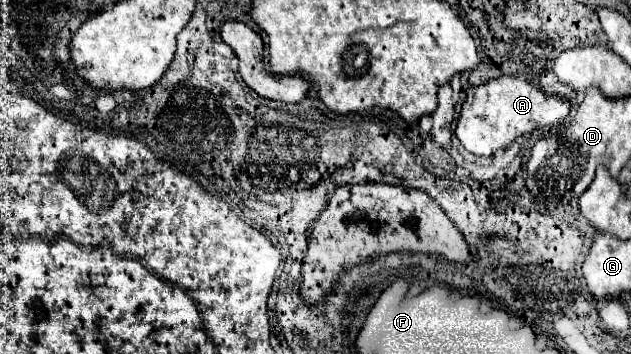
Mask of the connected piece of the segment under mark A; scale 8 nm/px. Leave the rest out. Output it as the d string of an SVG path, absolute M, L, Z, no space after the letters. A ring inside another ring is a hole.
M499 77L485 85L467 89L455 135L469 153L491 157L499 149L507 149L519 135L533 133L535 129L559 127L567 115L569 101L563 95L545 95L523 77Z

